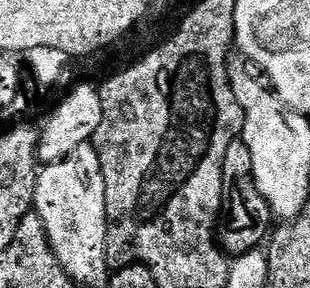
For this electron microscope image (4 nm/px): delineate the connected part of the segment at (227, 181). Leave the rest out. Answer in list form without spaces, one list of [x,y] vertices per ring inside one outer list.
[[[242,140],[234,141],[230,148],[226,148],[226,160],[222,160],[222,180],[224,207],[218,219],[218,241],[225,254],[239,256],[257,249],[269,237],[274,226],[270,204],[266,204],[262,192],[258,192],[258,184],[254,180],[254,160],[250,156],[250,148],[246,148]]]

